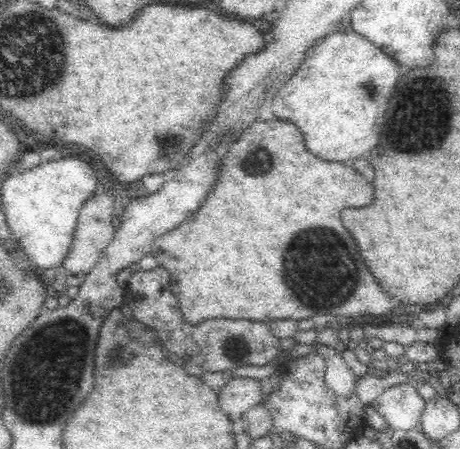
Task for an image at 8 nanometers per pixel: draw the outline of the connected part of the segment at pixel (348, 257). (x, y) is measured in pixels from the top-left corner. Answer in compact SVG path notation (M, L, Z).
M273 119L273 120L271 120L271 121L254 121L254 122L252 122L252 124L250 124L250 126L248 126L248 127L246 127L246 128L244 128L244 130L243 130L243 133L242 133L242 134L240 134L240 136L238 136L238 139L237 139L237 140L236 140L236 142L234 142L234 143L233 143L233 144L232 144L232 145L231 145L231 146L230 146L230 150L229 150L229 152L228 152L228 154L226 154L226 158L224 158L224 160L222 160L222 172L220 172L220 182L218 182L218 184L216 184L216 186L214 186L214 190L212 190L212 192L210 192L210 195L208 195L208 198L206 198L206 200L205 200L205 202L204 202L204 204L202 204L202 208L198 208L198 210L197 210L197 211L196 211L196 212L194 212L194 214L193 214L193 215L192 215L192 216L191 216L191 217L190 217L190 218L188 218L188 220L184 220L184 222L182 222L182 224L179 224L179 225L178 225L178 227L177 227L177 228L176 228L176 229L175 229L175 230L172 230L172 231L171 231L171 232L166 232L166 234L163 234L163 235L162 235L162 236L160 236L160 237L159 237L159 238L156 238L156 240L154 240L154 242L153 242L153 244L152 244L152 248L151 248L151 250L152 250L152 252L151 252L151 255L153 255L153 256L154 256L154 258L155 258L155 259L156 259L156 261L158 261L158 265L159 265L159 266L162 266L162 267L163 267L163 268L166 268L166 269L167 269L167 270L169 270L169 272L170 272L170 273L171 273L171 280L170 280L170 286L171 286L171 290L172 290L172 291L173 291L173 294L174 294L174 295L175 295L175 296L176 296L176 299L177 299L177 300L178 300L178 305L179 305L179 308L180 308L180 309L181 309L181 312L182 312L182 315L183 315L183 317L184 317L184 320L186 320L186 322L188 322L188 323L190 323L190 324L196 324L196 323L197 323L197 322L200 322L200 321L203 321L203 320L208 320L208 319L213 319L213 318L227 318L227 319L232 319L232 320L236 320L236 319L248 319L248 320L253 320L253 321L260 321L260 322L263 322L263 321L265 321L265 320L269 320L269 321L271 321L271 320L272 320L272 319L274 319L274 320L276 320L276 319L280 319L280 320L296 320L296 321L298 321L298 322L299 322L299 321L301 321L301 320L302 320L302 319L305 319L305 318L311 318L311 317L312 317L312 316L314 316L314 315L327 315L327 314L329 314L329 315L335 315L335 316L362 316L362 315L372 315L372 316L380 316L380 315L383 315L383 314L387 314L387 313L388 313L388 312L390 312L390 310L392 310L392 309L393 309L393 308L394 308L394 304L392 304L392 298L391 298L391 297L390 297L390 296L388 296L388 295L386 295L386 292L384 292L384 290L383 290L383 288L382 288L382 287L381 287L381 286L380 286L380 285L379 285L379 284L376 284L376 280L374 280L374 276L372 276L372 274L370 274L370 270L368 270L368 266L366 266L366 262L364 262L364 260L362 260L362 256L360 256L360 250L358 250L358 244L356 244L356 242L354 242L354 238L352 238L352 236L350 236L350 232L348 232L348 230L346 230L346 228L344 228L344 226L342 226L342 220L340 220L340 212L342 212L342 210L344 210L344 208L348 208L348 206L356 206L356 208L360 208L360 206L366 206L366 204L370 204L370 202L374 202L374 186L372 186L372 184L370 184L370 182L368 182L368 180L364 180L364 178L362 178L362 176L360 176L360 174L358 174L358 172L356 172L356 170L354 170L354 168L352 168L352 166L348 166L348 164L354 164L354 163L351 163L351 162L350 162L350 163L347 163L347 162L346 162L346 164L344 164L344 162L330 162L330 160L322 160L322 158L318 158L318 156L316 156L316 155L314 155L314 153L311 153L311 152L310 152L310 151L308 151L308 148L306 148L306 143L305 143L305 140L304 140L304 135L303 135L303 134L302 134L302 131L300 131L300 129L299 129L299 128L298 128L298 127L297 127L297 126L296 126L296 125L295 125L295 124L294 124L294 123L292 123L292 122L290 122L290 121L287 121L287 120L280 120L280 119Z

